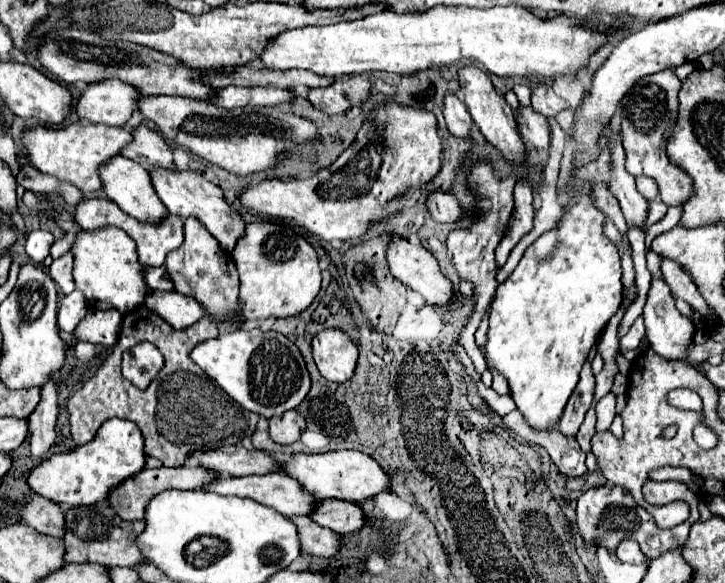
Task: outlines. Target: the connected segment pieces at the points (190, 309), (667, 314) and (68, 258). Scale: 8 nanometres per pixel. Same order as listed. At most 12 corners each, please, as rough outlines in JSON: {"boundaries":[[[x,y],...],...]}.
{"boundaries":[[[152,291],[144,303],[174,329],[188,329],[204,309],[176,291]],[[652,279],[644,305],[650,347],[686,361],[694,323],[676,309],[664,279]],[[72,253],[50,265],[50,277],[66,295],[74,291]]]}

